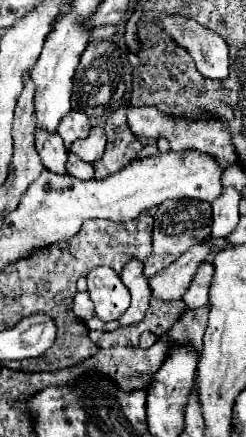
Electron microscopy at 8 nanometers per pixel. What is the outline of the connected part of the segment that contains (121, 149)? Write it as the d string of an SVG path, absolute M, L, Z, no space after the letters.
M128 105L116 109L106 119L104 131L108 137L108 145L106 145L104 157L94 163L96 165L96 179L106 179L108 175L120 171L130 161L134 161L138 151L142 149L142 143L136 139L136 135L128 127L126 111L128 111Z

